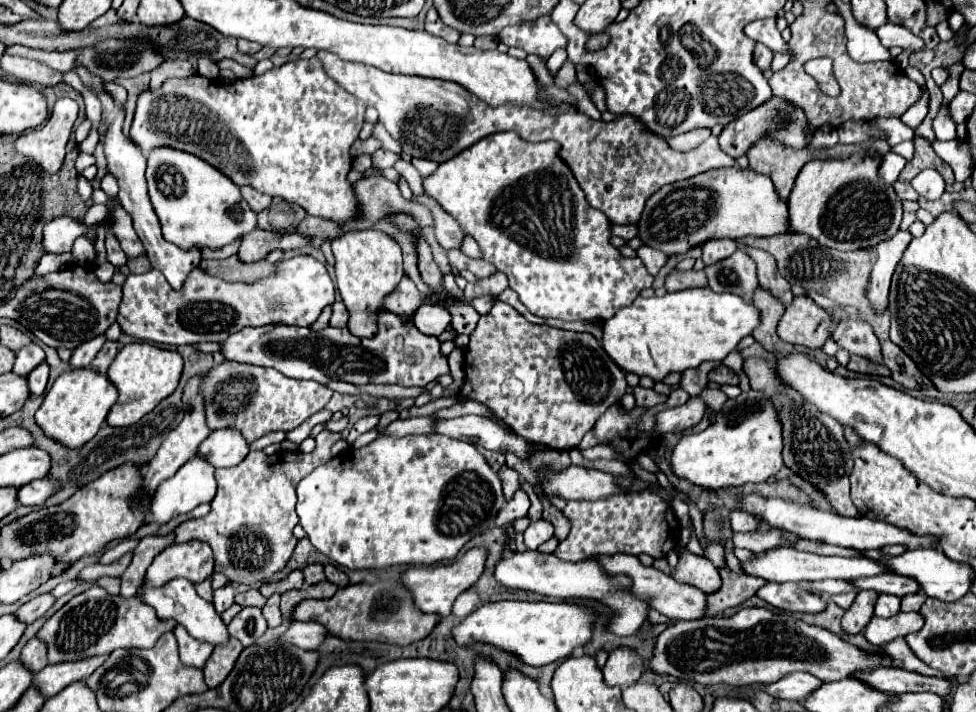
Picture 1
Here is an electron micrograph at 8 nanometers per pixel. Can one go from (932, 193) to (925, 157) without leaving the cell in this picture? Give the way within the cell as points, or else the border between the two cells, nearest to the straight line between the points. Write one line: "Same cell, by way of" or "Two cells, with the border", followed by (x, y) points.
Two cells, with the border (911, 183), (912, 179), (917, 177), (920, 171), (932, 168), (942, 174), (947, 187)

